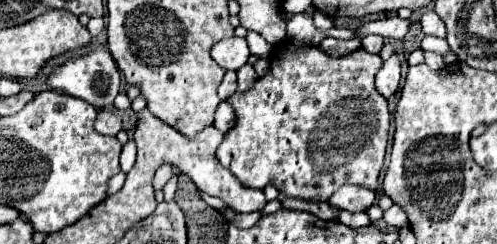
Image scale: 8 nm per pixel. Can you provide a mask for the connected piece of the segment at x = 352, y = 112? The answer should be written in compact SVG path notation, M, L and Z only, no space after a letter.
M280 42L270 58L270 70L258 78L254 88L246 94L230 96L238 122L226 132L218 146L218 162L230 170L244 186L264 188L274 184L282 194L302 200L328 200L340 186L356 184L376 192L380 188L378 176L384 164L384 152L388 142L390 110L386 100L374 86L374 76L382 66L382 58L356 50L348 56L328 56L320 46L306 46L294 42Z

